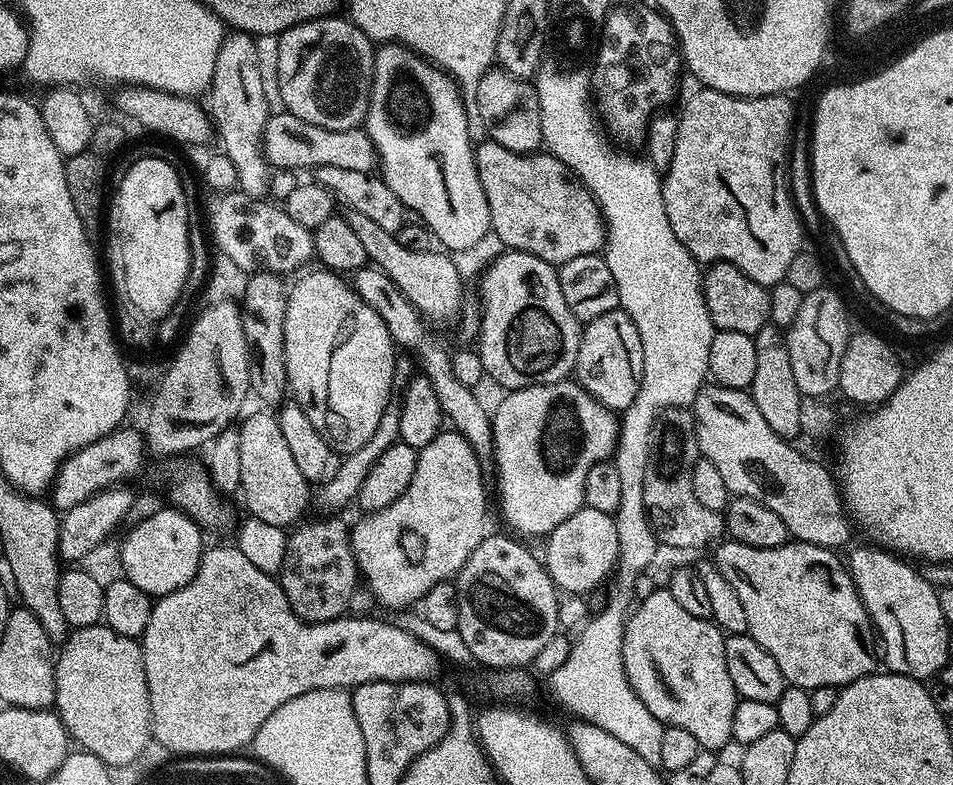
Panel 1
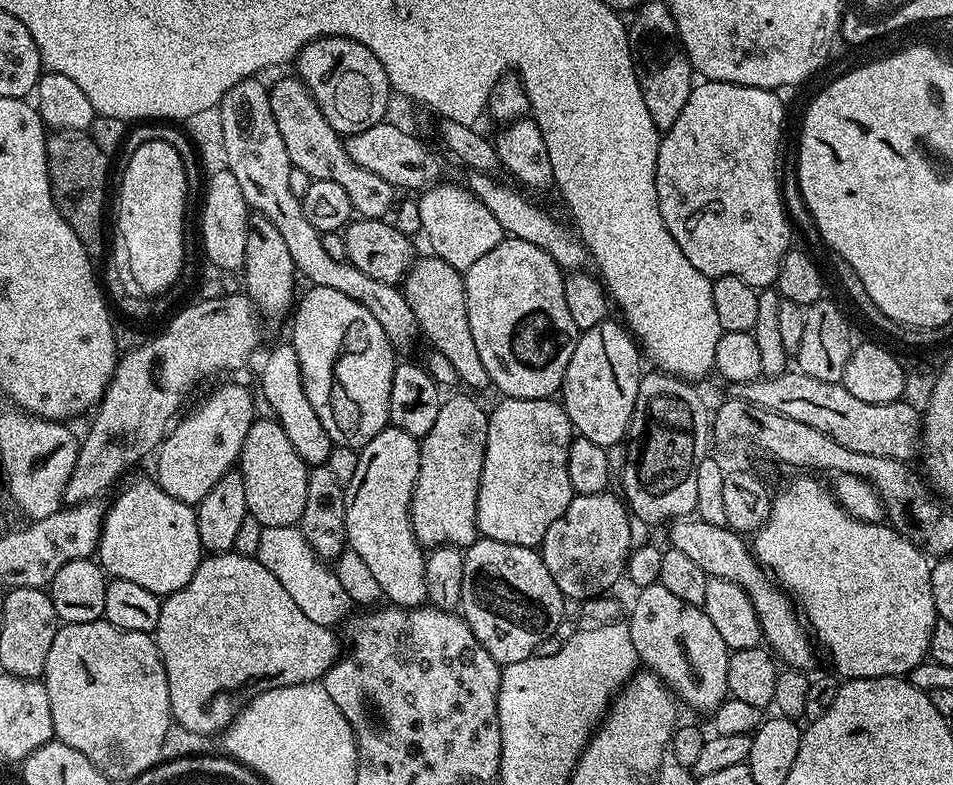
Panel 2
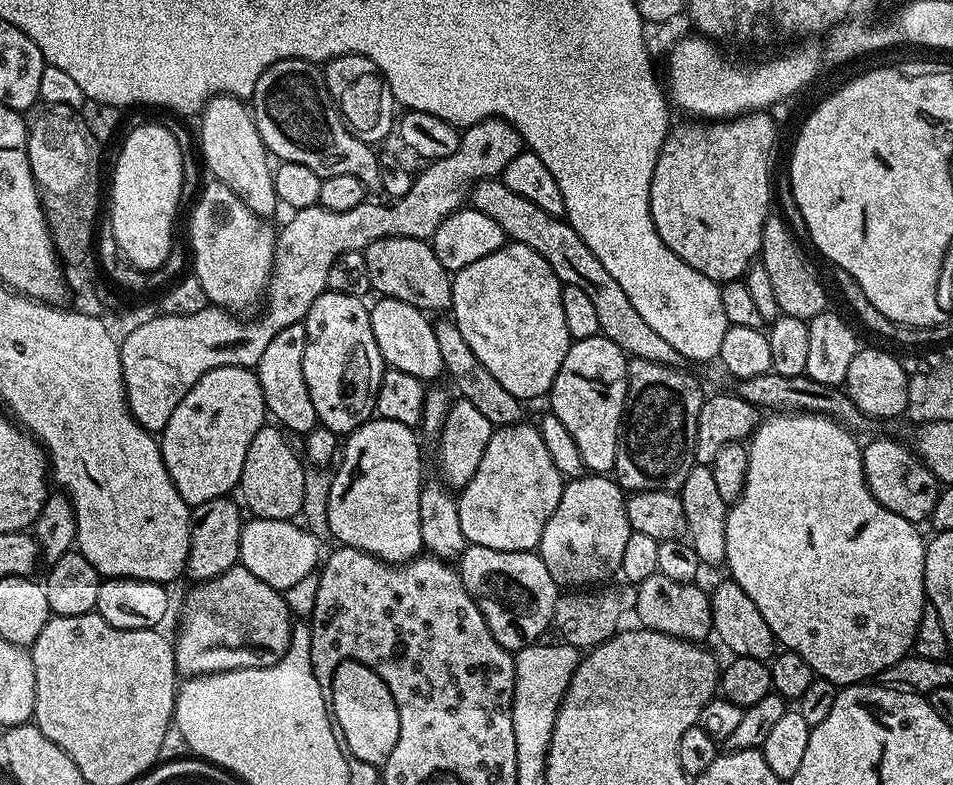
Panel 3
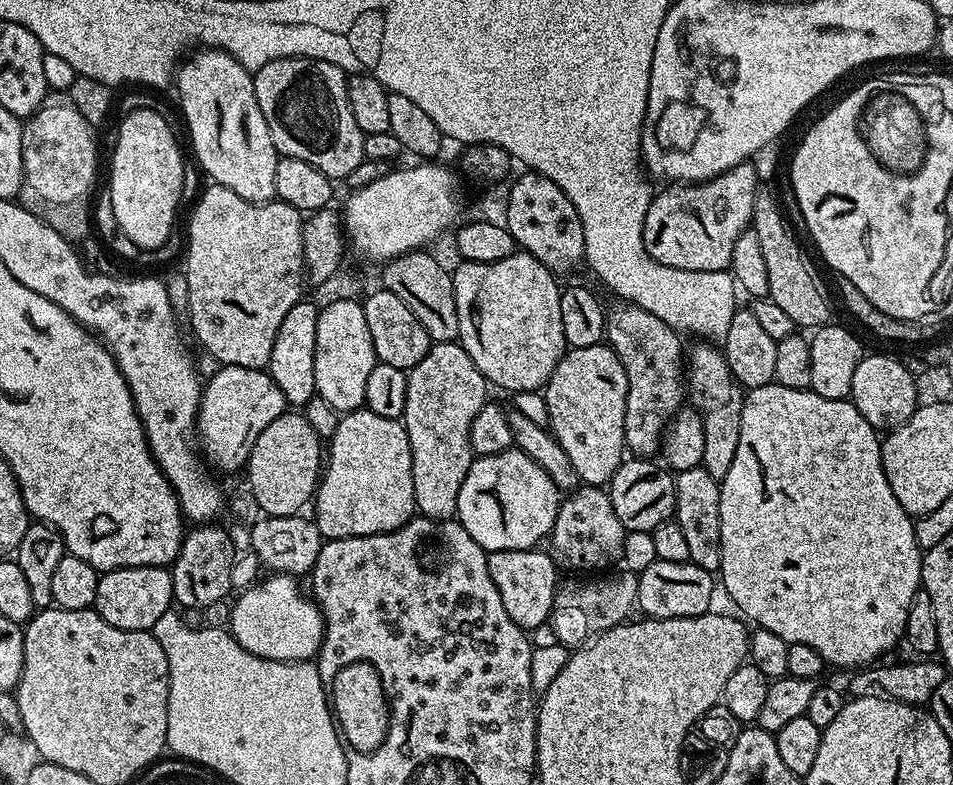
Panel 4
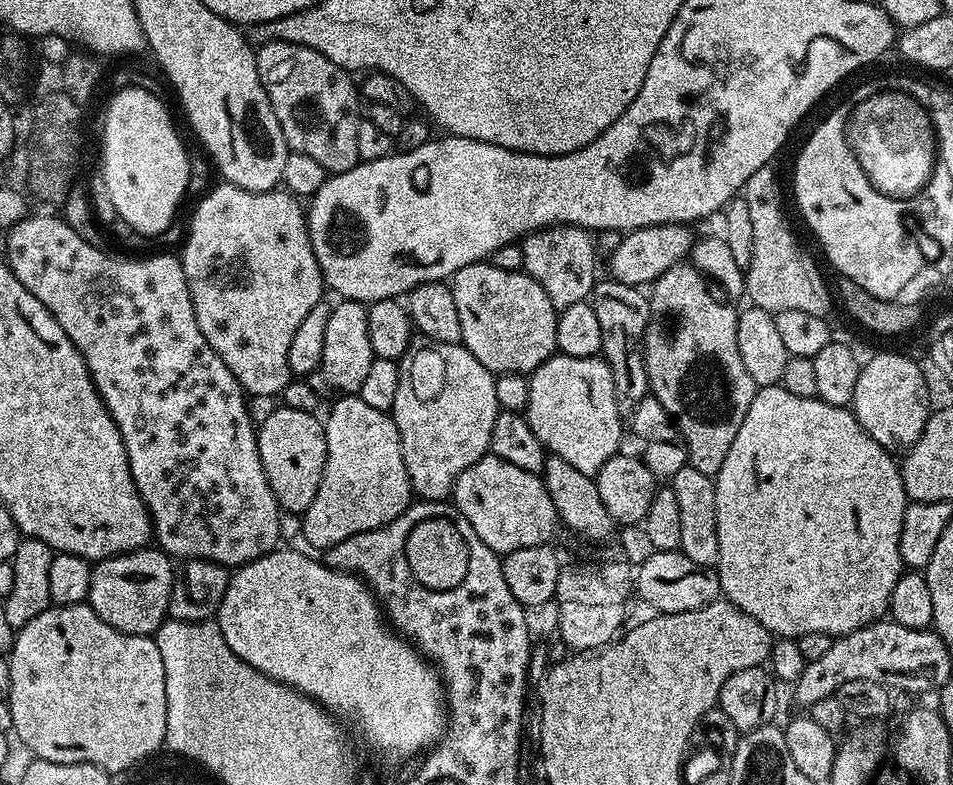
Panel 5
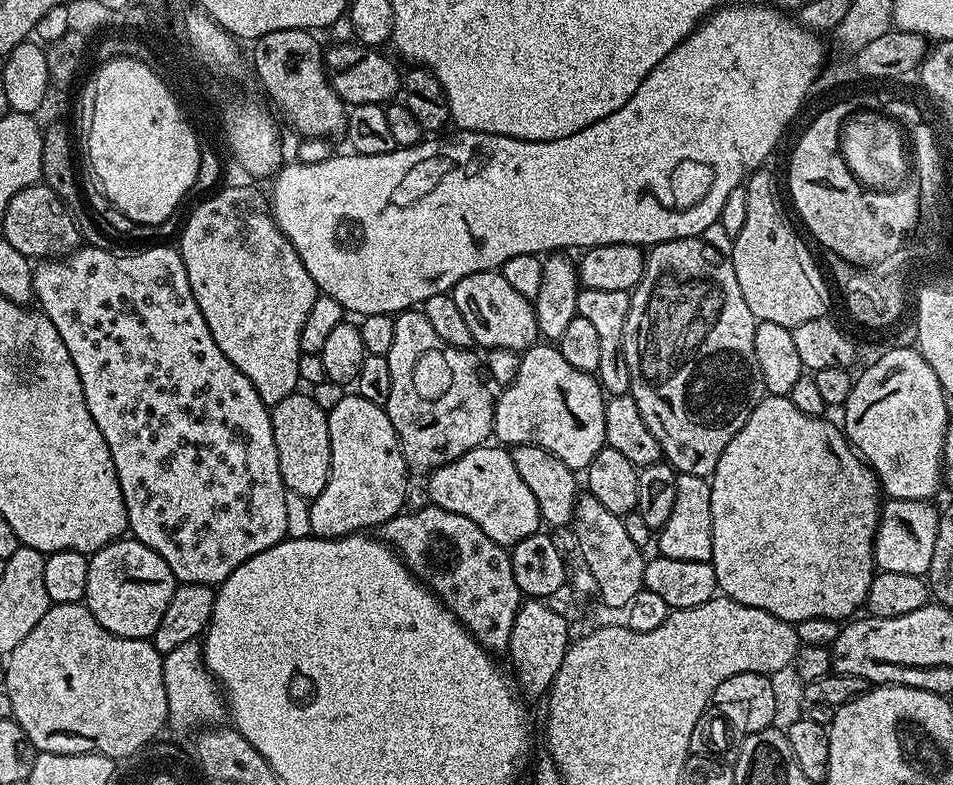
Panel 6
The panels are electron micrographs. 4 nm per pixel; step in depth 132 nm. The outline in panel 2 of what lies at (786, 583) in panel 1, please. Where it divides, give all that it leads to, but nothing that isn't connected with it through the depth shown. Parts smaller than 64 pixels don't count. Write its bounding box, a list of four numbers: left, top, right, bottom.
[667,518,814,670]

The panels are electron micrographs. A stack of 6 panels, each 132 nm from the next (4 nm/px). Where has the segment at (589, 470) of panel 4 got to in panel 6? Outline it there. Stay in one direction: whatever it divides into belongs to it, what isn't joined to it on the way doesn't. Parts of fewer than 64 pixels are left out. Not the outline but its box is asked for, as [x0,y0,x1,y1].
[492,342,606,470]

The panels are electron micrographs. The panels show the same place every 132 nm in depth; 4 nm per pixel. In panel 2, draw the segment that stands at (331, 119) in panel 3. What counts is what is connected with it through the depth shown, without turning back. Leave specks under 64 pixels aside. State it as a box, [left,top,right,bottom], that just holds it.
[268,78,398,220]

